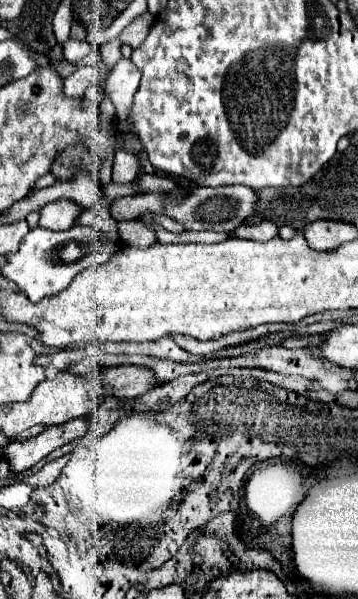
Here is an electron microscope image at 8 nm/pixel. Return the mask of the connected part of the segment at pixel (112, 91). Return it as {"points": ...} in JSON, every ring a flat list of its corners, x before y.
{"points":[[121,57,111,69,111,75,105,85,105,93,111,99,116,116,121,121,125,121,127,117,127,109,133,103,133,95,139,87,139,81,141,81,141,71,125,57]]}

